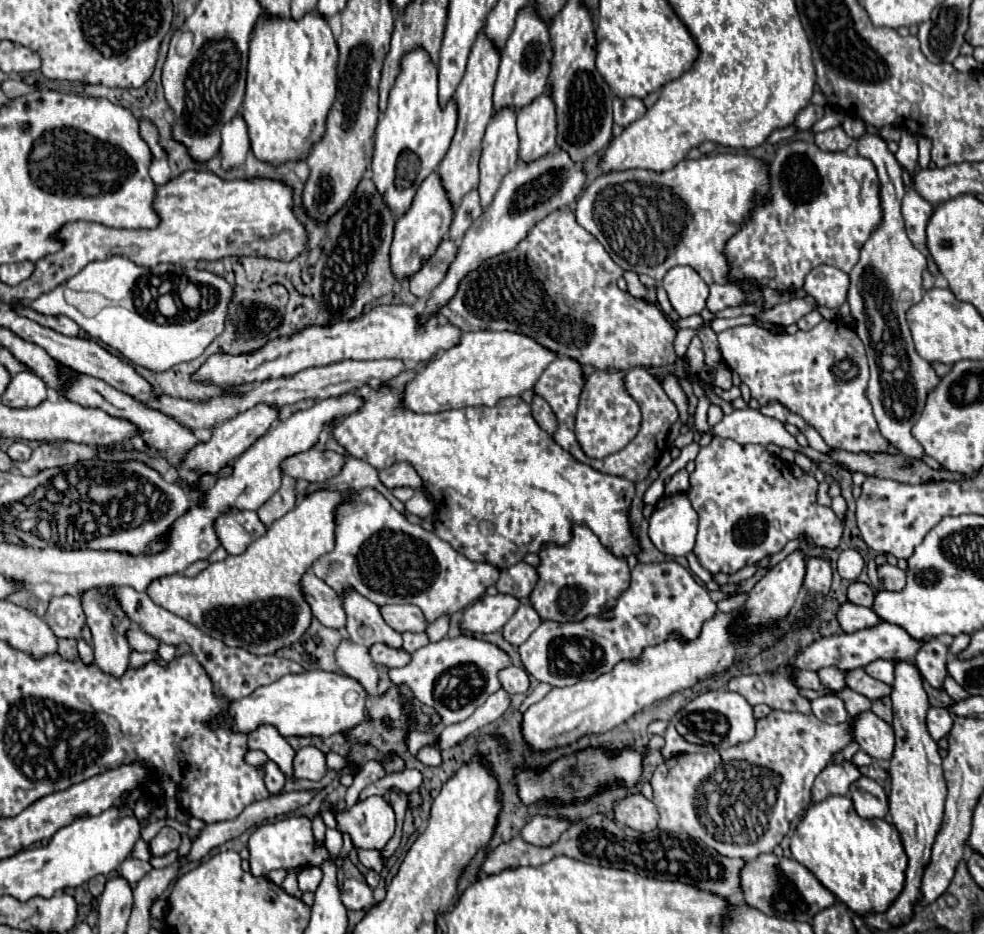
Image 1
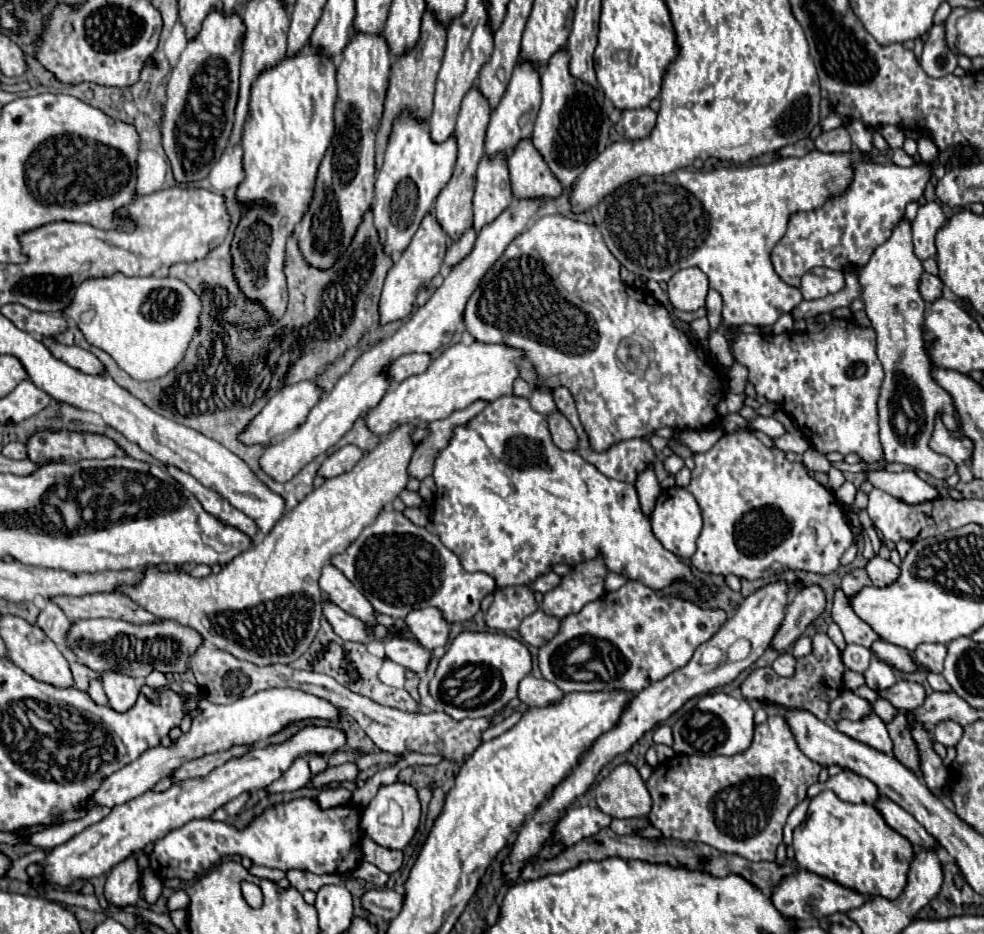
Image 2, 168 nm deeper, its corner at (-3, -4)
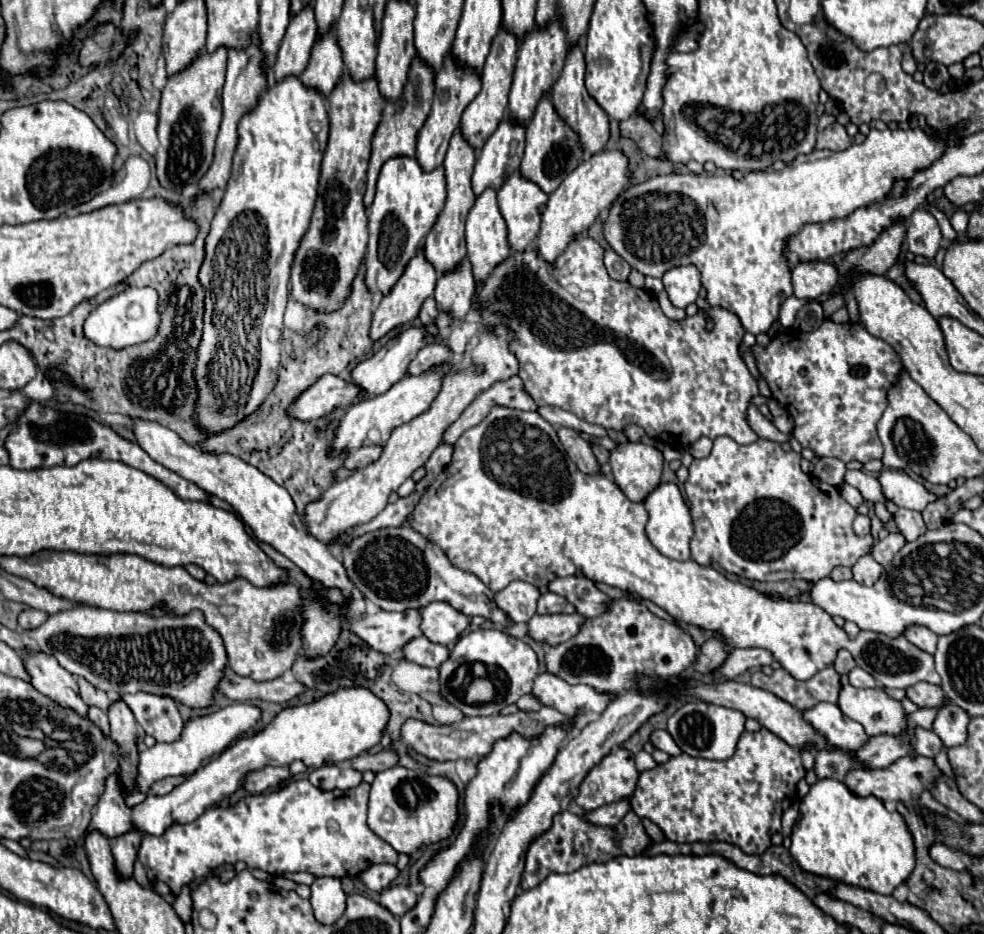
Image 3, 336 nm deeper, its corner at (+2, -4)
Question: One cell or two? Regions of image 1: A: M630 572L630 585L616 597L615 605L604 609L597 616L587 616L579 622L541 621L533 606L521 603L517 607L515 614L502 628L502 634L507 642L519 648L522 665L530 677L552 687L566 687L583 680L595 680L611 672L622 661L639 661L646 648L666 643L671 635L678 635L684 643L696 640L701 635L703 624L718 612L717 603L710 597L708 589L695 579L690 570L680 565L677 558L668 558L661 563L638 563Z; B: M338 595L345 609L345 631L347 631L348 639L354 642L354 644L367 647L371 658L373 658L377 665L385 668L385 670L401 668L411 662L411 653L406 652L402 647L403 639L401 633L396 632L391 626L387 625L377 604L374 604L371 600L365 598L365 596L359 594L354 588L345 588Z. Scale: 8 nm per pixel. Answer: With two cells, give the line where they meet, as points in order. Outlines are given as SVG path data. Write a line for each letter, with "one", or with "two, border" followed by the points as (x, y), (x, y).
A: two, border (542, 621), (530, 635), (517, 646)
B: two, border (401, 647), (393, 647), (387, 643), (378, 642), (373, 643), (367, 648)

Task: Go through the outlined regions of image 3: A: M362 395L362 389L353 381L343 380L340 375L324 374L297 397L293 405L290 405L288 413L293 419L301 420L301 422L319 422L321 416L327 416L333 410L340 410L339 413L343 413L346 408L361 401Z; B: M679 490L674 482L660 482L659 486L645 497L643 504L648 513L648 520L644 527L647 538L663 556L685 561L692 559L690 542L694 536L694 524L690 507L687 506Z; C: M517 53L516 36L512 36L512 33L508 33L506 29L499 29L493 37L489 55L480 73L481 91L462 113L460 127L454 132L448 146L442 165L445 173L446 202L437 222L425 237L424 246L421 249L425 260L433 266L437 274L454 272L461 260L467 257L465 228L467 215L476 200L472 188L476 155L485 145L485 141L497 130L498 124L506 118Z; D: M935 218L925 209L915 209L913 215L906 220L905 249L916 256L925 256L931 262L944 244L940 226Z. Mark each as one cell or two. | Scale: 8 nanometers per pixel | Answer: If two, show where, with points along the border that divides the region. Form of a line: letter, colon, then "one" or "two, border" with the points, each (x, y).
A: one
B: one
C: two, border (459, 128), (460, 135), (476, 154)
D: one

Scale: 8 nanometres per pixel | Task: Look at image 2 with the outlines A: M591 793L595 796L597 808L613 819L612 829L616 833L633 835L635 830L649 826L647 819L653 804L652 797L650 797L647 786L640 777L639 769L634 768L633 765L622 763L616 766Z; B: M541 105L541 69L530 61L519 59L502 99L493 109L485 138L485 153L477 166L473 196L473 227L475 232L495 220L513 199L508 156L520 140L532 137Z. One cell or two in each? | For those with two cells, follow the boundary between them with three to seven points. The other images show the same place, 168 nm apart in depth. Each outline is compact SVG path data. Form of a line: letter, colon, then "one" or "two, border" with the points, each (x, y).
A: two, border (613, 819), (637, 817), (644, 817), (646, 819)
B: two, border (484, 153), (492, 155), (498, 151), (503, 151), (508, 155)

